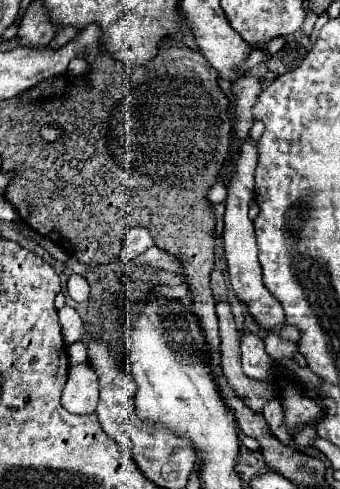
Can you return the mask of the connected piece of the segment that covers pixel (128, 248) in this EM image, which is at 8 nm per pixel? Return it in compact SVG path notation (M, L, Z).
M131 229L127 233L127 239L121 249L121 259L123 261L133 261L137 255L145 253L149 247L153 247L153 237L147 229Z

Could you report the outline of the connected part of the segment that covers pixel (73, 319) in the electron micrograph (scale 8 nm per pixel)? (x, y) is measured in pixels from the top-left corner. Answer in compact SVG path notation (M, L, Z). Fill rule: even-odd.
M71 307L59 309L59 321L61 321L61 327L63 327L63 339L67 343L75 343L75 341L87 337L87 333L83 331L81 317L75 309L71 309Z

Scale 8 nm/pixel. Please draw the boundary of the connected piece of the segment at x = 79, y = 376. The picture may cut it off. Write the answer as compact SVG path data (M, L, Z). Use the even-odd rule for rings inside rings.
M71 365L63 391L63 407L71 413L93 413L99 397L99 379L91 365Z

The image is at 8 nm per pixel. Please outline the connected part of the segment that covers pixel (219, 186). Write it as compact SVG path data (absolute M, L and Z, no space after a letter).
M223 182L215 184L207 193L207 199L212 204L217 204L225 201L227 198L227 190Z

